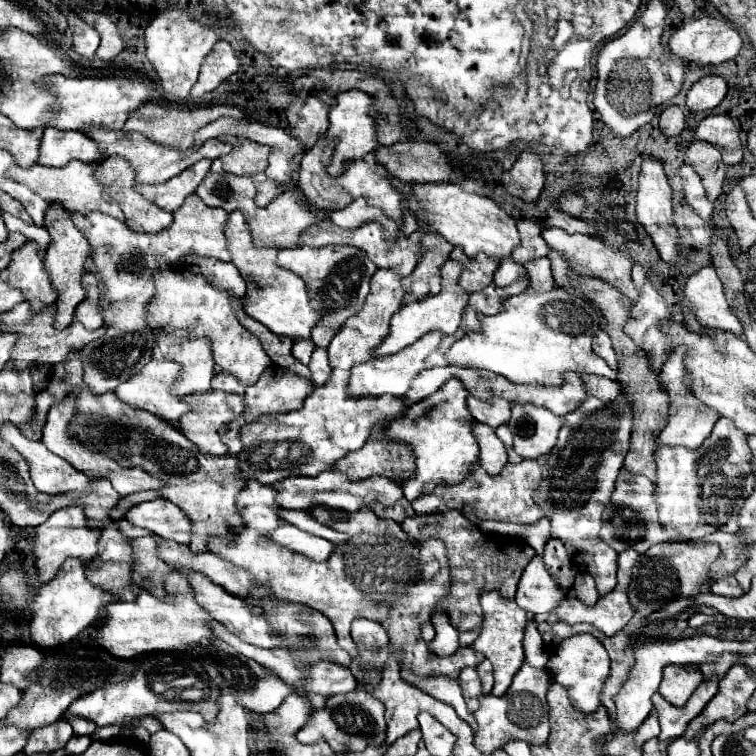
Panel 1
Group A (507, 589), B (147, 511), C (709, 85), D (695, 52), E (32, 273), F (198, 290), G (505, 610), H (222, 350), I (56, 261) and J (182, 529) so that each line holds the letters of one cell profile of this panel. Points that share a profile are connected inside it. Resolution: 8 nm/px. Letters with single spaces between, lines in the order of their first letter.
A
B J
C
D
E
F H
G
I

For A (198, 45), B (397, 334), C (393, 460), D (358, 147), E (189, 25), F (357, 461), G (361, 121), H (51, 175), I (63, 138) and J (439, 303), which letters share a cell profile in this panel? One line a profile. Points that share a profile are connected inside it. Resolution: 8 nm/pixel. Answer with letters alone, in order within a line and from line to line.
A E
B J
C F
D G
H
I

